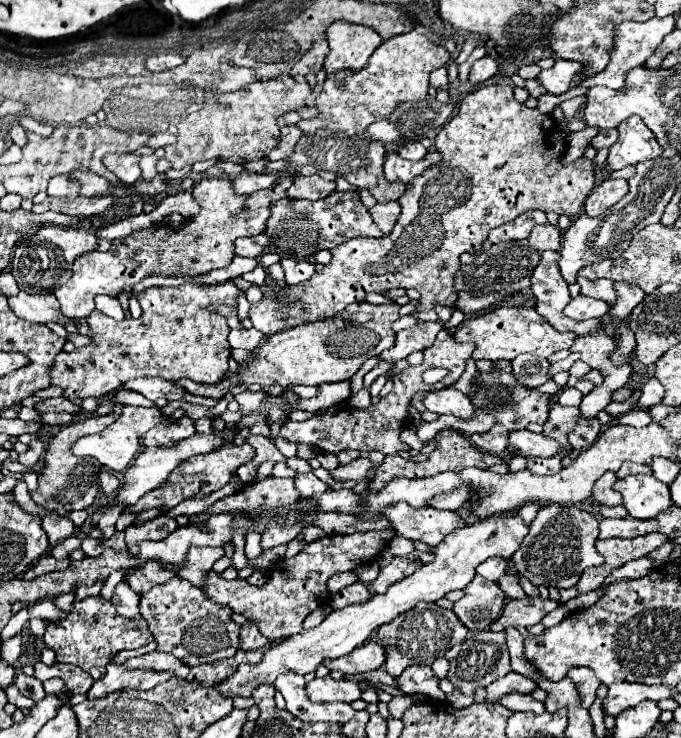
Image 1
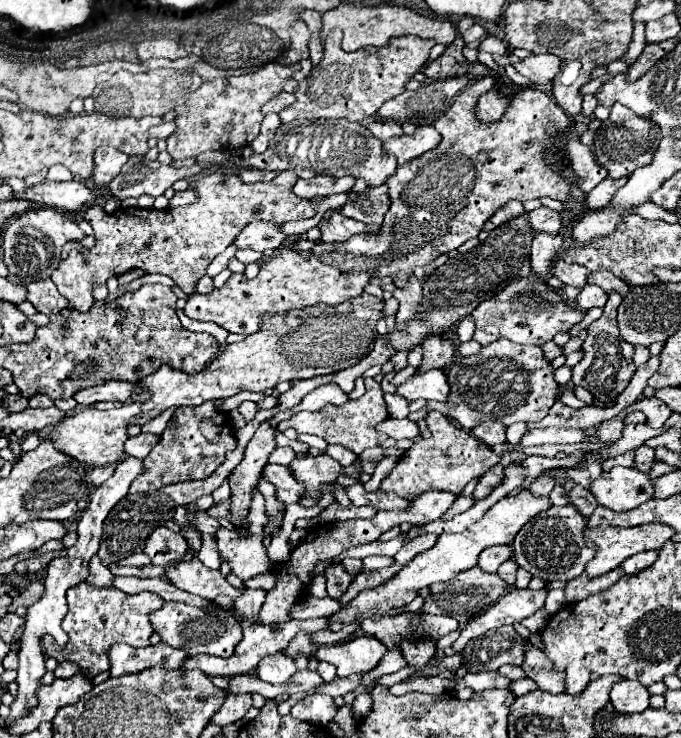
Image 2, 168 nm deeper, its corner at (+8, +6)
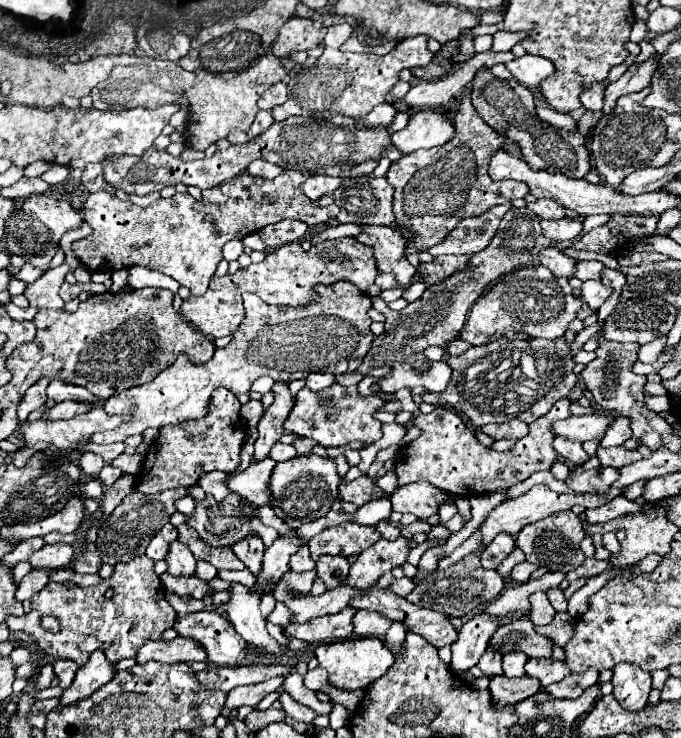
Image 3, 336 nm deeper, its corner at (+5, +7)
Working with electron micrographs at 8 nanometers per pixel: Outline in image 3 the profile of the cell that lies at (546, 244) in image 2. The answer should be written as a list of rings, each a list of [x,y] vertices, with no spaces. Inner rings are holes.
[[[564,217],[564,219],[556,219],[556,221],[546,219],[546,221],[542,221],[542,229],[544,229],[544,237],[548,237],[548,239],[570,241],[582,231],[582,221],[572,219],[572,217]]]

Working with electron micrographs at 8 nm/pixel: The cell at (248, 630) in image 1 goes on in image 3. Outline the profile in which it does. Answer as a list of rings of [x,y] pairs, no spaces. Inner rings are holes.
[[[288,533],[278,537],[264,553],[264,565],[262,565],[262,579],[258,579],[260,585],[276,585],[276,581],[290,569],[290,557],[302,547],[302,541],[298,533]]]

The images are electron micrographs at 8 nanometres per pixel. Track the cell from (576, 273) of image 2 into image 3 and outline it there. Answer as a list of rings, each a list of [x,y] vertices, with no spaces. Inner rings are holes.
[[[546,247],[538,253],[538,261],[540,265],[548,267],[554,275],[562,275],[562,277],[572,277],[574,275],[574,259],[570,259],[568,255],[564,255],[562,251],[554,249],[554,247]]]

